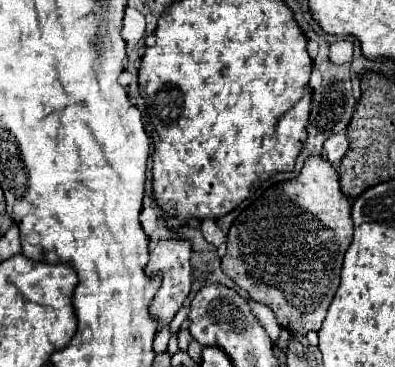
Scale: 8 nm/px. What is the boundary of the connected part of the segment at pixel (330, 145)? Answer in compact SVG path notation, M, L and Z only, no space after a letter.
M340 132L338 136L330 136L330 140L326 140L324 144L324 156L332 166L338 166L340 158L346 154L348 150L348 138L344 132Z

